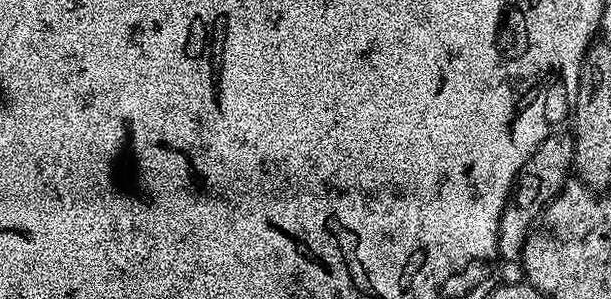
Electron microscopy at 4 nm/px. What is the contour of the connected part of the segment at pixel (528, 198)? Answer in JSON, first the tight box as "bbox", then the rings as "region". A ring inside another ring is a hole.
{"bbox":[497,132,572,262],"region":[[[550,132],[549,136],[543,139],[543,143],[539,143],[537,150],[529,156],[527,163],[523,163],[516,181],[513,182],[513,190],[505,200],[497,236],[497,252],[500,260],[520,262],[521,251],[525,247],[525,240],[529,237],[529,230],[540,217],[542,209],[560,193],[565,182],[570,180],[572,169],[572,132]]]}

